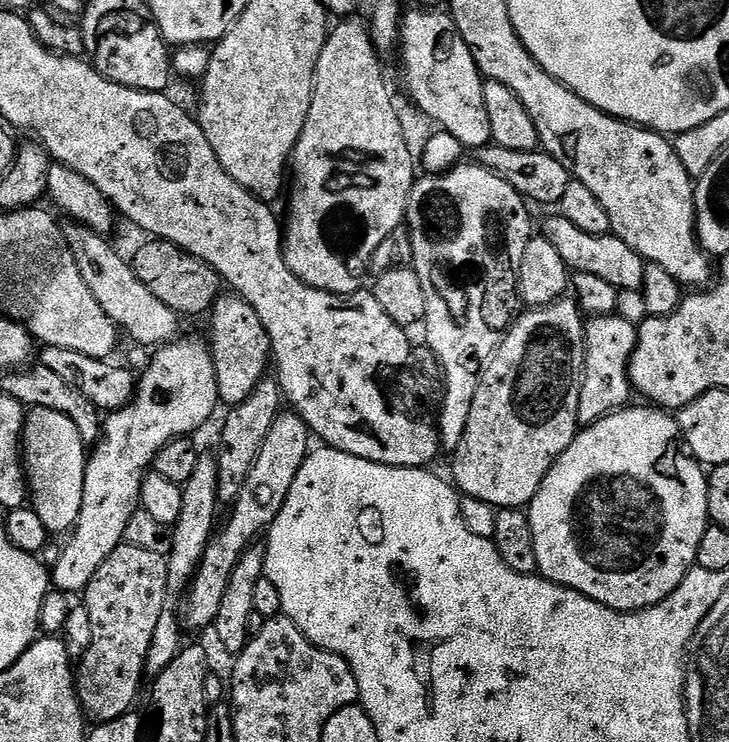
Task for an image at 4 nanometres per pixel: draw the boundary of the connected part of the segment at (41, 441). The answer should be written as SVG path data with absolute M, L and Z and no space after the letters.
M34 408L27 413L22 441L22 463L30 493L30 507L42 518L42 526L49 534L71 533L82 510L82 486L86 445L78 426L49 408Z

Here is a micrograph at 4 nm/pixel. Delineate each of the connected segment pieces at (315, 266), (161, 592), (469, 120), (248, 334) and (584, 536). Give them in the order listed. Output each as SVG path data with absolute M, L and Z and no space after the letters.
M356 18L345 19L329 31L314 74L310 114L290 161L291 171L296 171L296 193L292 196L292 221L286 224L284 257L303 284L335 296L353 296L362 288L340 256L368 256L387 236L395 237L396 227L405 223L408 200L418 180L418 164L412 161L404 124L396 113L376 51L369 25L359 24Z
M125 542L116 547L98 566L94 578L82 593L83 607L90 614L90 626L94 629L94 638L90 650L79 661L76 676L76 694L85 717L96 724L105 724L127 716L133 711L132 703L140 692L140 679L145 679L148 667L148 651L154 642L154 630L158 627L158 618L162 618L164 599L168 597L168 561L162 553L155 553L143 543Z
M447 11L441 12L408 12L402 16L398 33L398 44L404 47L404 84L408 87L408 96L420 107L424 116L433 120L437 129L449 132L464 144L465 149L489 147L492 144L490 114L486 114L484 101L484 77L470 54L470 46L458 34L456 23Z
M224 294L217 299L211 313L212 340L210 351L218 378L218 394L221 405L235 406L246 402L250 394L265 379L270 368L272 355L272 339L266 334L266 326L262 326L262 318L254 314L254 310L245 300L235 294Z
M625 406L610 412L596 423L577 431L572 445L556 459L538 494L526 508L530 530L534 530L534 554L538 558L539 575L598 602L603 608L613 608L615 612L642 612L645 608L661 604L667 596L674 594L674 590L678 590L688 571L696 564L698 542L702 542L702 534L706 534L710 527L708 476L705 469L687 451L682 450L682 433L677 417L655 406L632 407Z

